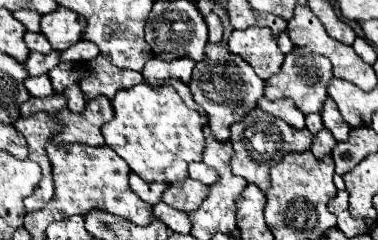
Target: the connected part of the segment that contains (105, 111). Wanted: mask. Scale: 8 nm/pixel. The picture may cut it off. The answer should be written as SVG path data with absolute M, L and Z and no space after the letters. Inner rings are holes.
M96 96L94 100L88 102L88 106L82 114L74 114L68 108L64 108L56 116L60 116L60 120L64 124L64 132L56 134L54 140L100 146L100 144L104 144L100 128L102 128L102 124L106 124L108 120L114 118L114 108L106 96Z

